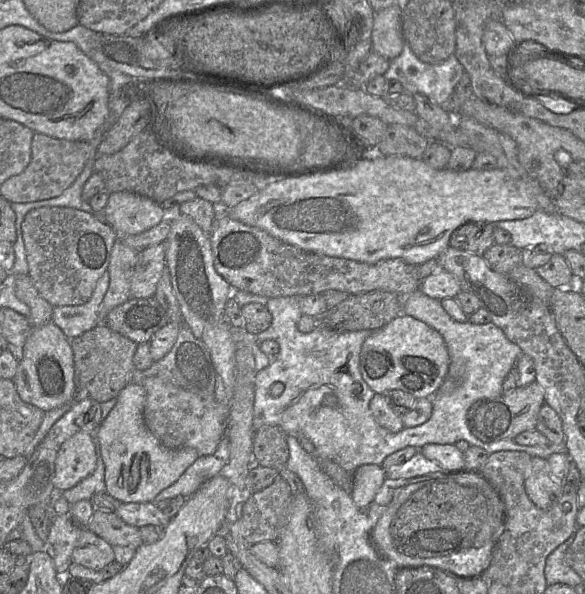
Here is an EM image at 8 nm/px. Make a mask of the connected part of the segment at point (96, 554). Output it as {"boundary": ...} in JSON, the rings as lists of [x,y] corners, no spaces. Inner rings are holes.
{"boundary":[[[83,528],[72,552],[72,563],[100,569],[114,560],[112,545],[88,528]]]}

